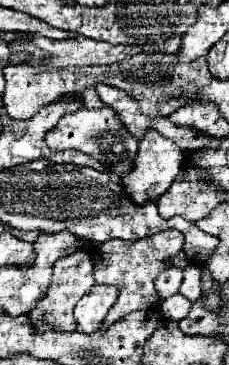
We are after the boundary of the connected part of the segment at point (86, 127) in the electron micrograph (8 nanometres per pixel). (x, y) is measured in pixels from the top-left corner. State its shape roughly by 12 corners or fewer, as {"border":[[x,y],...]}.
{"border":[[111,106],[79,108],[45,134],[55,152],[79,150],[131,170],[137,138]]}

